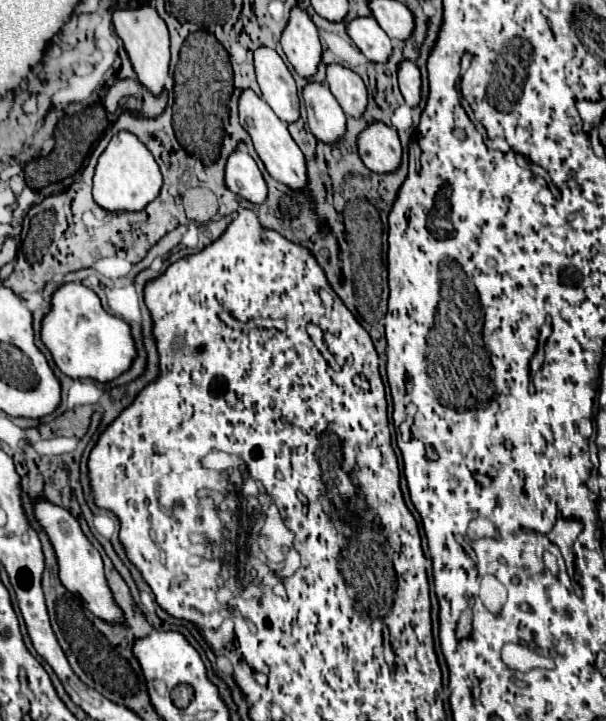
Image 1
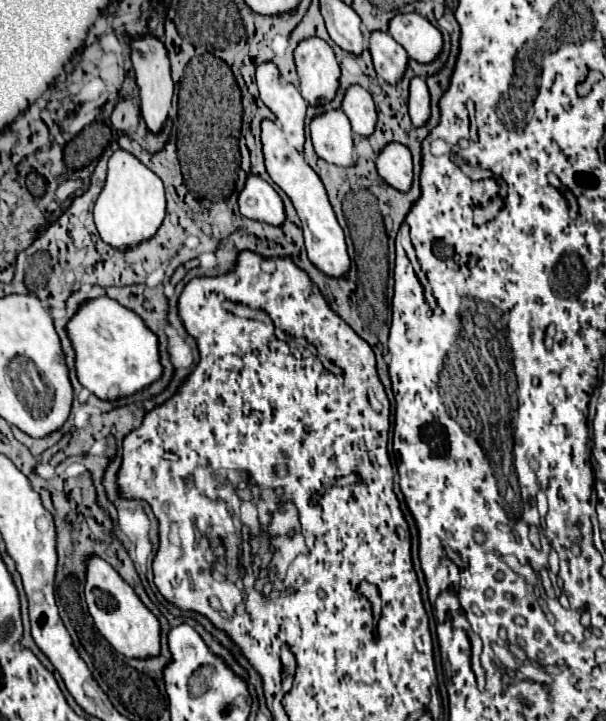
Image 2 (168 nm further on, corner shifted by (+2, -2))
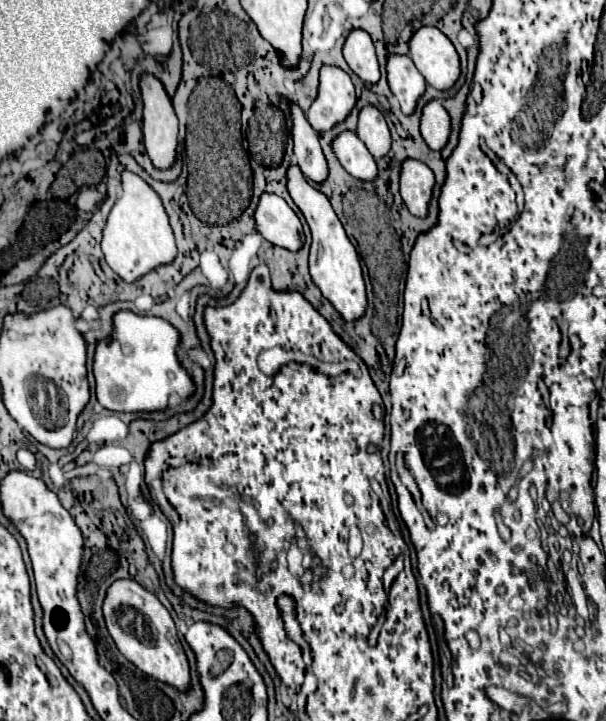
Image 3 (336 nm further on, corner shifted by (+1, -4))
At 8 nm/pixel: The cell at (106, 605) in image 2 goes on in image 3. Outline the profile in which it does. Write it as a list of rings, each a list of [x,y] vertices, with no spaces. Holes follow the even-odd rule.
[[[115,580],[103,600],[103,616],[107,630],[119,648],[119,652],[133,662],[141,672],[153,676],[165,684],[173,684],[185,690],[189,684],[189,664],[183,646],[177,638],[177,630],[167,608],[135,580]]]

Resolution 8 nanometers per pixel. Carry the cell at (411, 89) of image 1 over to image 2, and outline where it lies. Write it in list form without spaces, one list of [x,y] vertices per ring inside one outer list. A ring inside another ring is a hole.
[[[414,78],[410,84],[410,118],[416,128],[430,120],[430,92],[422,78]]]

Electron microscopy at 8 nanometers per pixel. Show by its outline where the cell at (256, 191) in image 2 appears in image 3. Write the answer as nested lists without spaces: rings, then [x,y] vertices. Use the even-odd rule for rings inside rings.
[[[263,192],[259,196],[253,218],[255,218],[257,232],[271,244],[289,250],[299,250],[303,246],[301,242],[303,226],[297,214],[289,208],[289,204],[281,196]]]

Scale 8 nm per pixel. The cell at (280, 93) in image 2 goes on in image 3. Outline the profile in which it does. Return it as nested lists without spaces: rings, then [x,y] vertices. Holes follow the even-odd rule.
[[[287,100],[287,106],[289,106],[289,112],[291,112],[291,122],[293,122],[291,138],[293,138],[295,162],[299,164],[299,168],[303,170],[303,174],[309,180],[321,182],[327,176],[327,162],[325,162],[323,150],[319,146],[317,132],[311,128],[303,110],[295,102]]]

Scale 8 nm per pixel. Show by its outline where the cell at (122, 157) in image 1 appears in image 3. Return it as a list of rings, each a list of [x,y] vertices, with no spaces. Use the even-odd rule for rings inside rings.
[[[131,170],[121,172],[121,194],[115,200],[107,224],[103,228],[101,248],[107,264],[125,280],[133,282],[145,272],[167,264],[177,254],[173,230],[159,194]]]

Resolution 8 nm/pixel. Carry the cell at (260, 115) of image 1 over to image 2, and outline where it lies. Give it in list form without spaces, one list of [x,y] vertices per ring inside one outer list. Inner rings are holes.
[[[270,120],[262,122],[262,144],[264,144],[264,160],[266,160],[266,170],[270,178],[288,194],[292,200],[304,228],[304,242],[306,242],[306,252],[308,260],[326,276],[330,278],[346,278],[350,270],[350,256],[346,250],[346,240],[344,240],[344,230],[338,224],[334,210],[330,206],[328,194],[324,190],[322,180],[318,174],[306,164],[304,156],[300,156],[296,150],[292,150],[284,138],[284,132]]]

